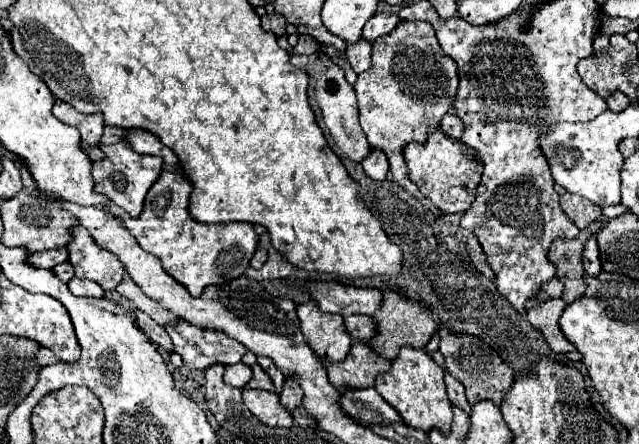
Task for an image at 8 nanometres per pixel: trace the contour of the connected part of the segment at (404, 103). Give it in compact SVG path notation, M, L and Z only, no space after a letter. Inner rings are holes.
M400 21L392 33L378 37L372 47L372 67L360 73L354 85L360 109L360 127L364 129L368 143L386 153L392 181L438 217L442 213L434 209L434 203L422 197L408 177L404 147L408 143L424 143L430 133L440 129L440 119L456 103L458 65L442 51L432 23L426 21Z

